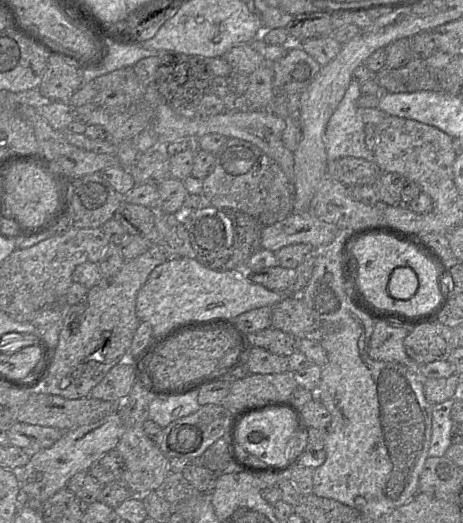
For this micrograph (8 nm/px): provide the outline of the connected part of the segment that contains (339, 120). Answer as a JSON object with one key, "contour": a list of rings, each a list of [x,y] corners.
{"contour":[[[351,81],[324,131],[328,160],[346,156],[372,158],[372,153],[365,144],[365,123],[360,118],[360,109],[357,105],[360,96],[360,85]]]}

